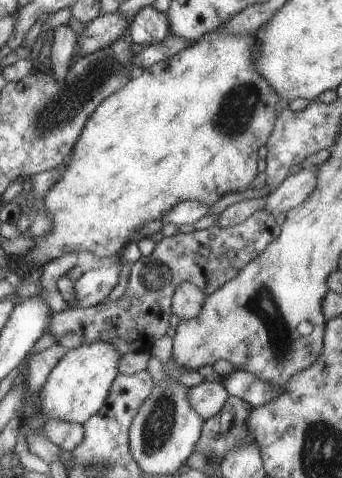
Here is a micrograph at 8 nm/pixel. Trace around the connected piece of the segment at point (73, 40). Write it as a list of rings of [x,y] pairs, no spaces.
[[[68,23],[56,29],[55,38],[51,42],[49,58],[52,62],[51,71],[58,80],[67,74],[68,68],[75,61],[77,41],[77,34],[73,32],[73,28]]]

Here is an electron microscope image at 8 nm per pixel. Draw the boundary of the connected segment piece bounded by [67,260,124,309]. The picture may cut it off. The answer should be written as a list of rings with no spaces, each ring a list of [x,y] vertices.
[[[124,261],[110,268],[100,267],[82,274],[74,283],[74,307],[67,309],[87,309],[101,304],[111,290],[119,284],[119,272]]]

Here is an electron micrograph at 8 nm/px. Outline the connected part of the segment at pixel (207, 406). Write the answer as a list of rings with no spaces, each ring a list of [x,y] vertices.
[[[202,381],[186,390],[188,403],[203,420],[217,414],[228,395],[221,382]]]

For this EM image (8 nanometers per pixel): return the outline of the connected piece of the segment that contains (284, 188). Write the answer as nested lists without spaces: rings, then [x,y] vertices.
[[[305,166],[297,173],[287,176],[281,185],[277,185],[266,196],[263,210],[274,217],[301,204],[315,186],[315,166]]]

